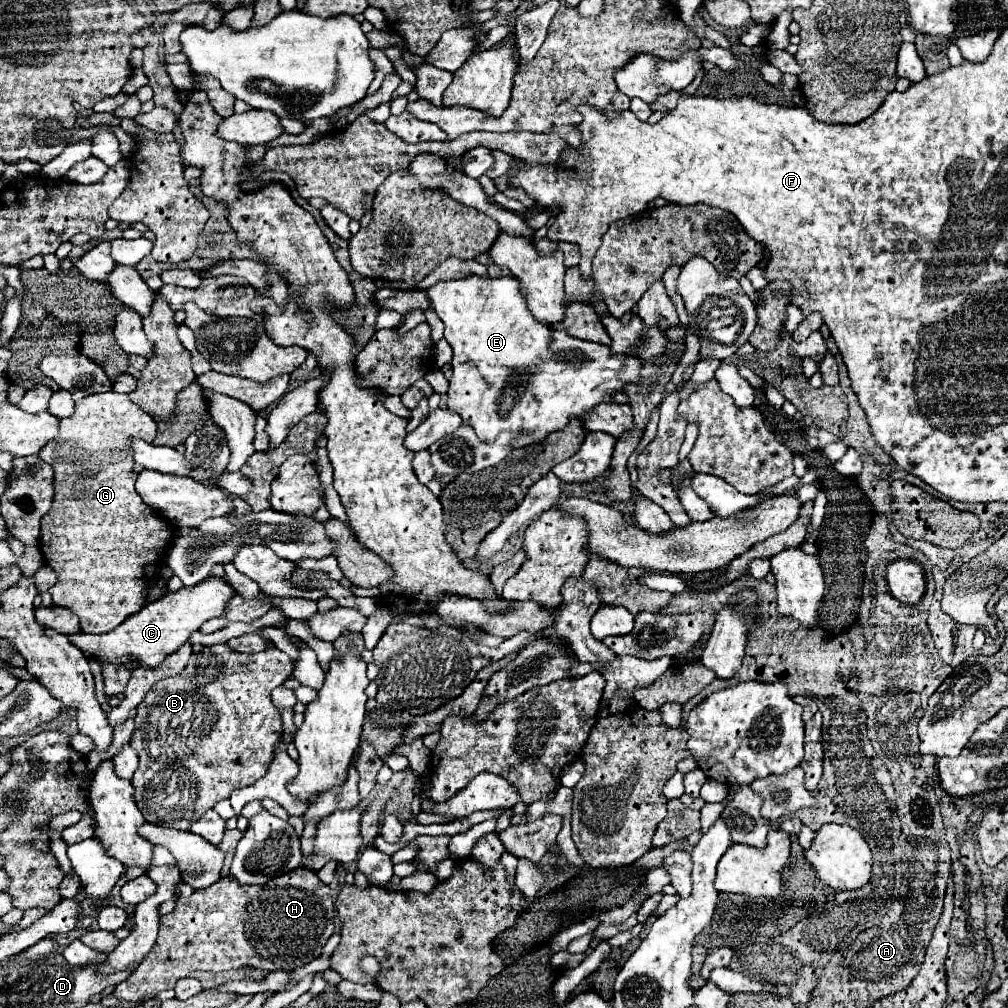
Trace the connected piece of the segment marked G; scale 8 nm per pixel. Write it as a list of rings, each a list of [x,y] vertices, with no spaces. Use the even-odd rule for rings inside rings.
[[[114,390],[104,394],[92,394],[76,402],[76,412],[70,418],[60,420],[60,438],[40,450],[40,458],[54,468],[54,502],[50,512],[42,518],[40,550],[44,562],[54,568],[58,582],[48,590],[56,606],[70,608],[80,618],[80,628],[86,634],[102,634],[120,626],[128,616],[144,608],[148,582],[140,582],[154,574],[152,566],[160,564],[176,536],[172,522],[156,514],[136,492],[134,484],[138,474],[132,470],[134,454],[132,442],[154,442],[156,422],[140,406],[136,406],[128,394]]]

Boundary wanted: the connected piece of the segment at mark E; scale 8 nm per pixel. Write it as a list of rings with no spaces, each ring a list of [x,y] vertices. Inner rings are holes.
[[[468,276],[460,280],[438,282],[426,290],[432,310],[444,322],[444,338],[454,350],[452,378],[448,388],[448,408],[462,416],[462,422],[472,426],[480,440],[496,440],[504,430],[520,434],[516,448],[532,442],[542,442],[552,430],[562,430],[570,418],[592,410],[600,402],[610,402],[610,394],[620,390],[624,382],[636,382],[640,360],[622,354],[612,354],[608,346],[588,340],[578,340],[570,334],[554,330],[538,322],[520,294],[516,278],[480,278]]]

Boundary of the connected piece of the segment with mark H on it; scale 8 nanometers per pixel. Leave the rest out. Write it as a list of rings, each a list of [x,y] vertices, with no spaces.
[[[296,868],[288,874],[282,874],[278,880],[270,880],[266,884],[240,884],[230,878],[222,878],[220,882],[196,890],[190,896],[190,904],[182,902],[182,898],[176,900],[176,908],[162,916],[160,934],[156,940],[156,946],[148,952],[148,958],[130,974],[128,980],[118,984],[114,988],[114,994],[122,1000],[140,1002],[142,996],[156,996],[162,990],[174,988],[174,984],[190,976],[194,970],[212,970],[212,972],[224,972],[234,970],[240,966],[252,966],[262,968],[268,972],[274,970],[294,970],[298,966],[304,966],[312,962],[316,956],[322,954],[324,944],[334,934],[334,902],[330,888],[320,882],[312,870]]]

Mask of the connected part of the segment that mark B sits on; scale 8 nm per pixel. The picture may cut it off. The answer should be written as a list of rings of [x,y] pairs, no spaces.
[[[204,646],[196,656],[190,658],[190,662],[186,664],[186,668],[180,674],[176,674],[172,678],[164,678],[158,684],[154,684],[154,688],[146,694],[142,704],[136,708],[136,732],[134,732],[134,738],[132,738],[132,744],[130,744],[132,748],[136,748],[136,752],[140,756],[140,766],[134,772],[134,778],[132,778],[132,786],[134,786],[134,792],[136,792],[134,802],[150,824],[188,830],[190,824],[196,822],[206,810],[214,808],[216,802],[230,798],[232,790],[246,788],[266,774],[266,770],[268,770],[268,766],[274,758],[274,748],[282,738],[282,718],[280,718],[280,712],[274,708],[274,704],[270,700],[270,692],[278,684],[282,684],[290,674],[292,674],[290,658],[284,652],[280,652],[276,646],[270,646],[260,654],[236,654],[230,646]]]

